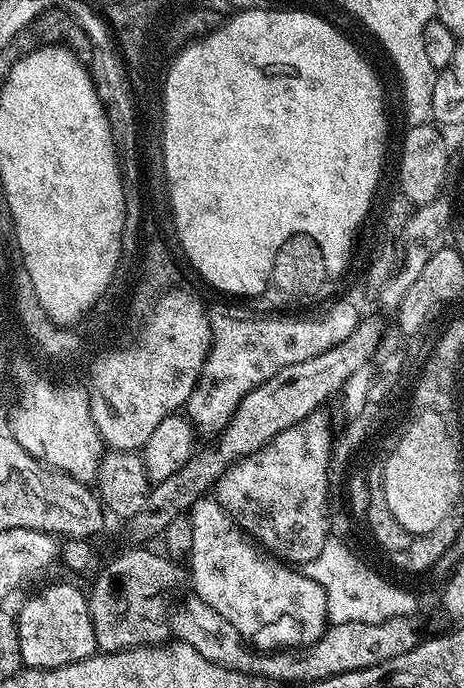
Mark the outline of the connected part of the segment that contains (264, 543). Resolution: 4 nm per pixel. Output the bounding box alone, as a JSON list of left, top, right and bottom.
[214,410,334,566]

